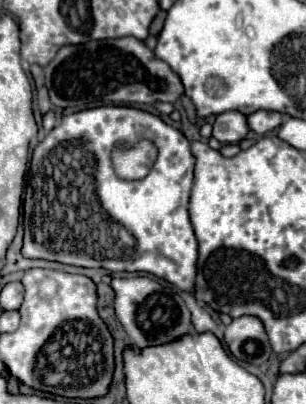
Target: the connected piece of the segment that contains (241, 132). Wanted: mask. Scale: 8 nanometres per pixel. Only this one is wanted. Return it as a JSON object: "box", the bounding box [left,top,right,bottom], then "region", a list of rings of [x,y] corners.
{"box":[213,112,249,144],"region":[[[223,112],[213,124],[213,138],[221,144],[237,144],[249,134],[247,116],[241,112]]]}

